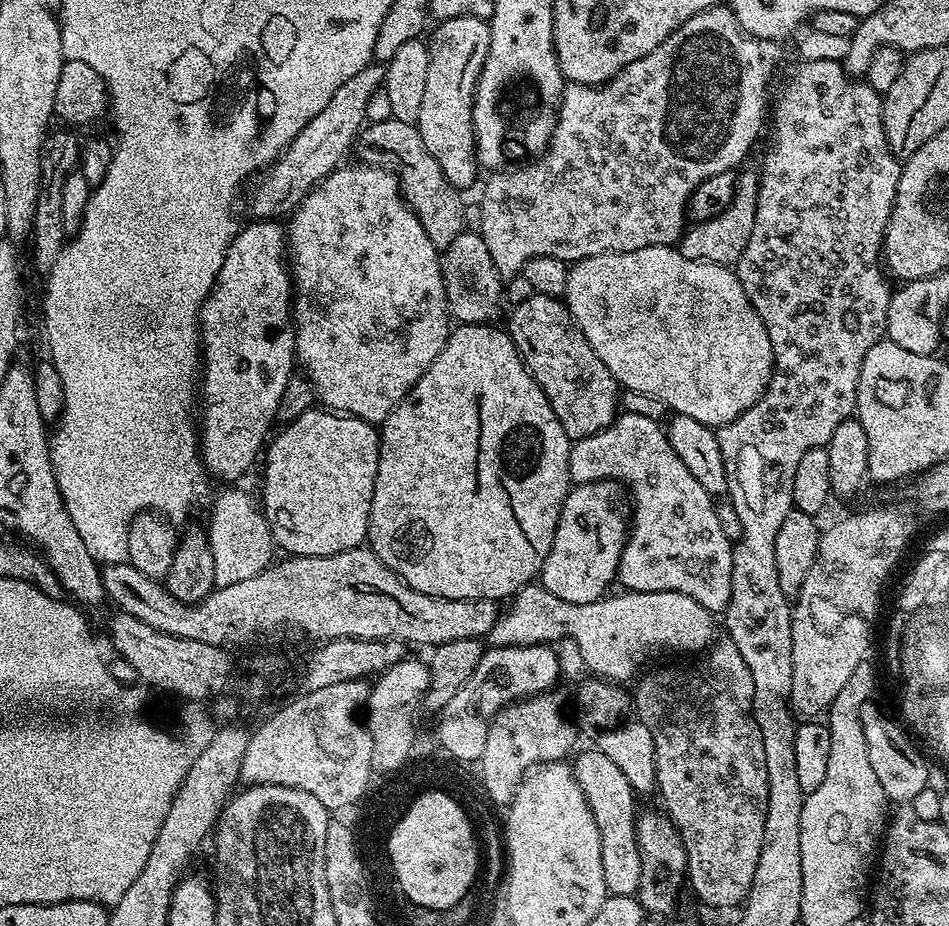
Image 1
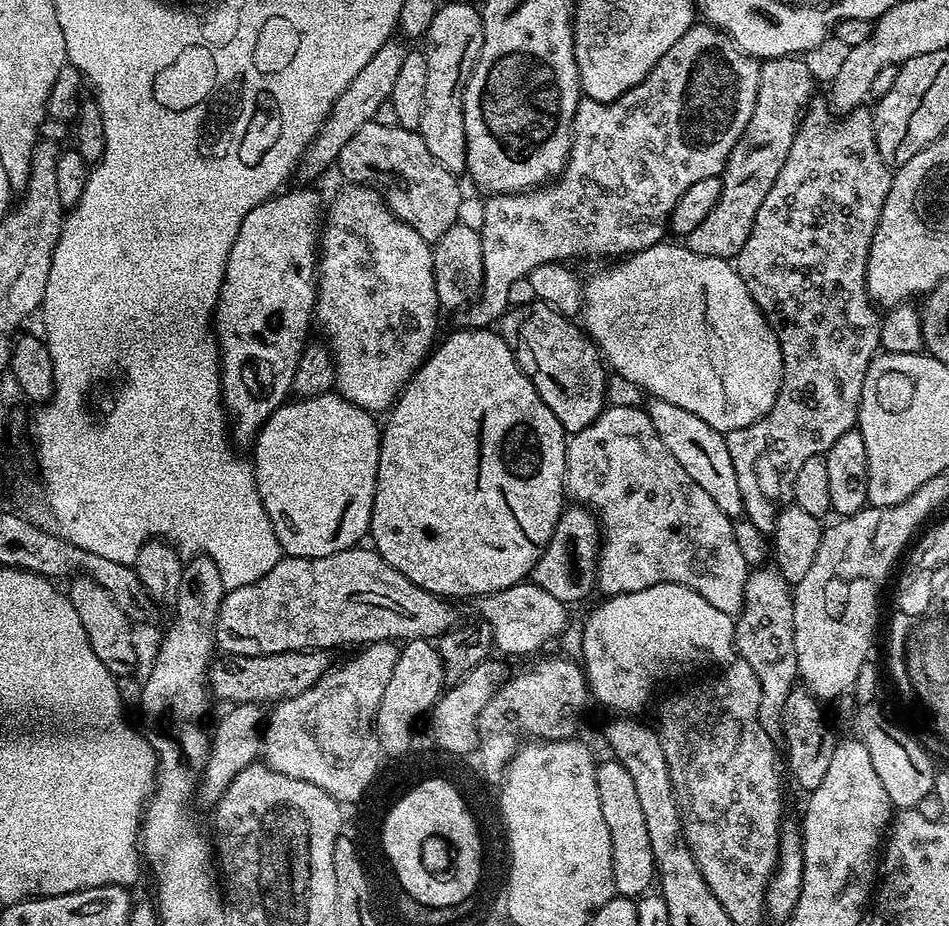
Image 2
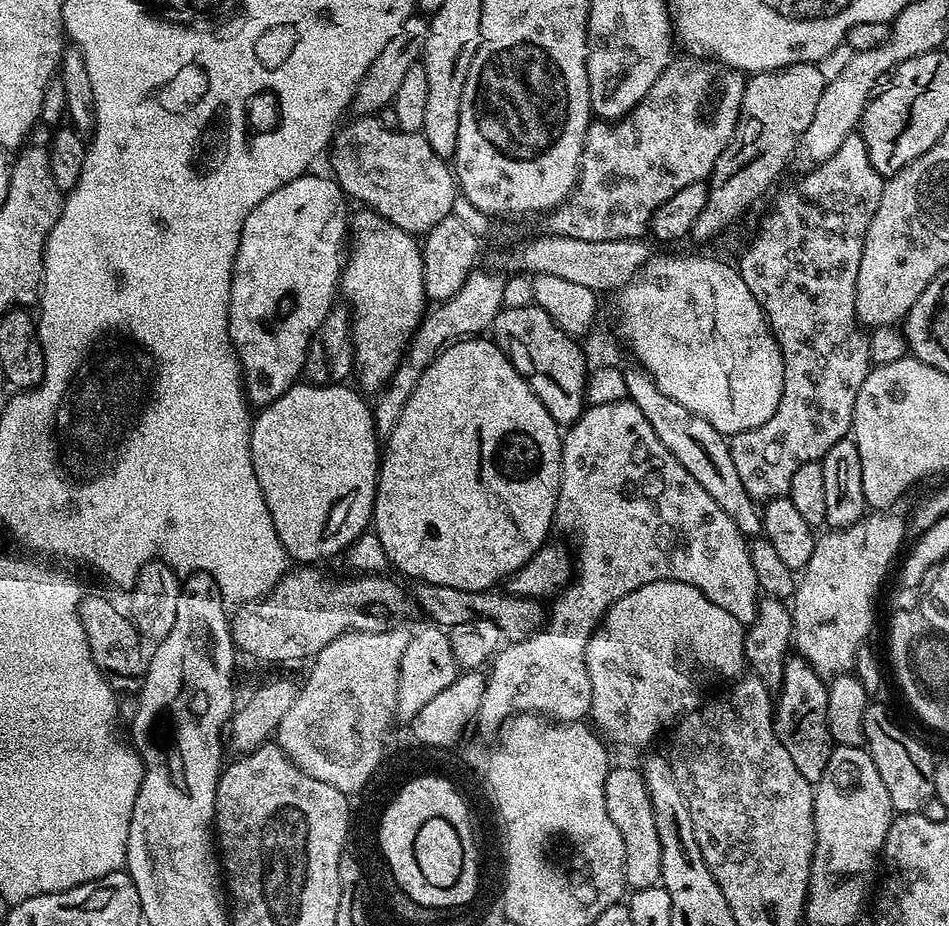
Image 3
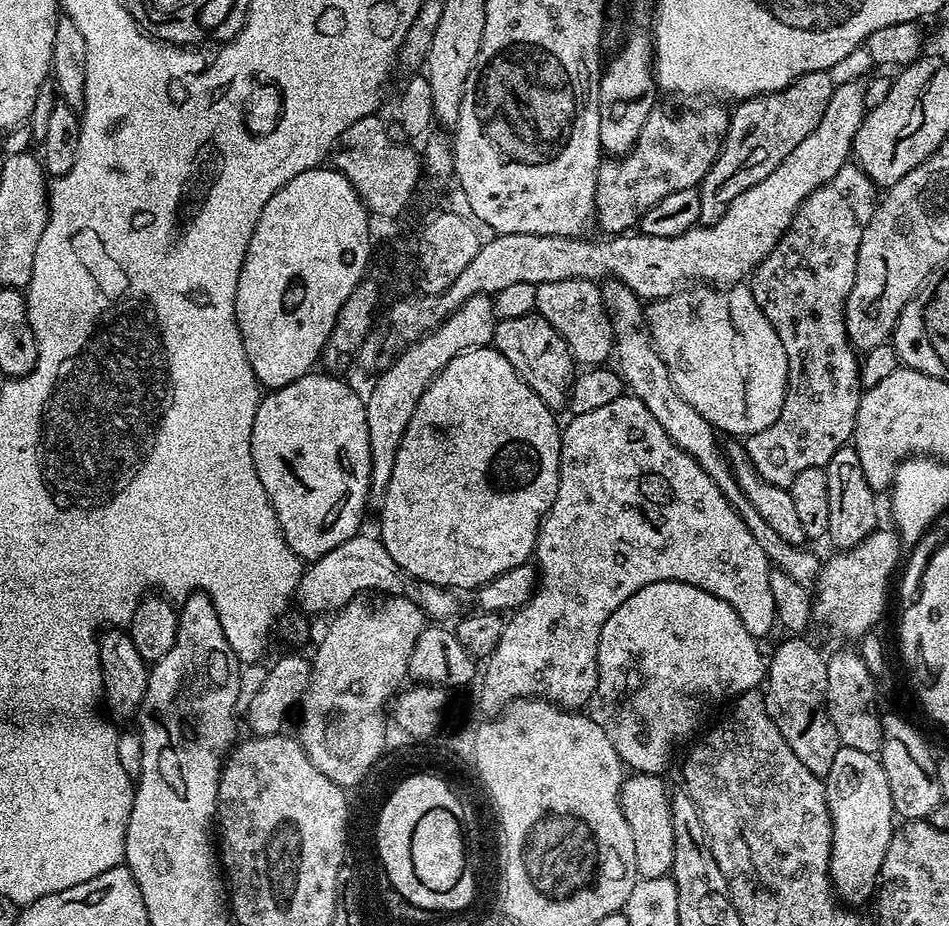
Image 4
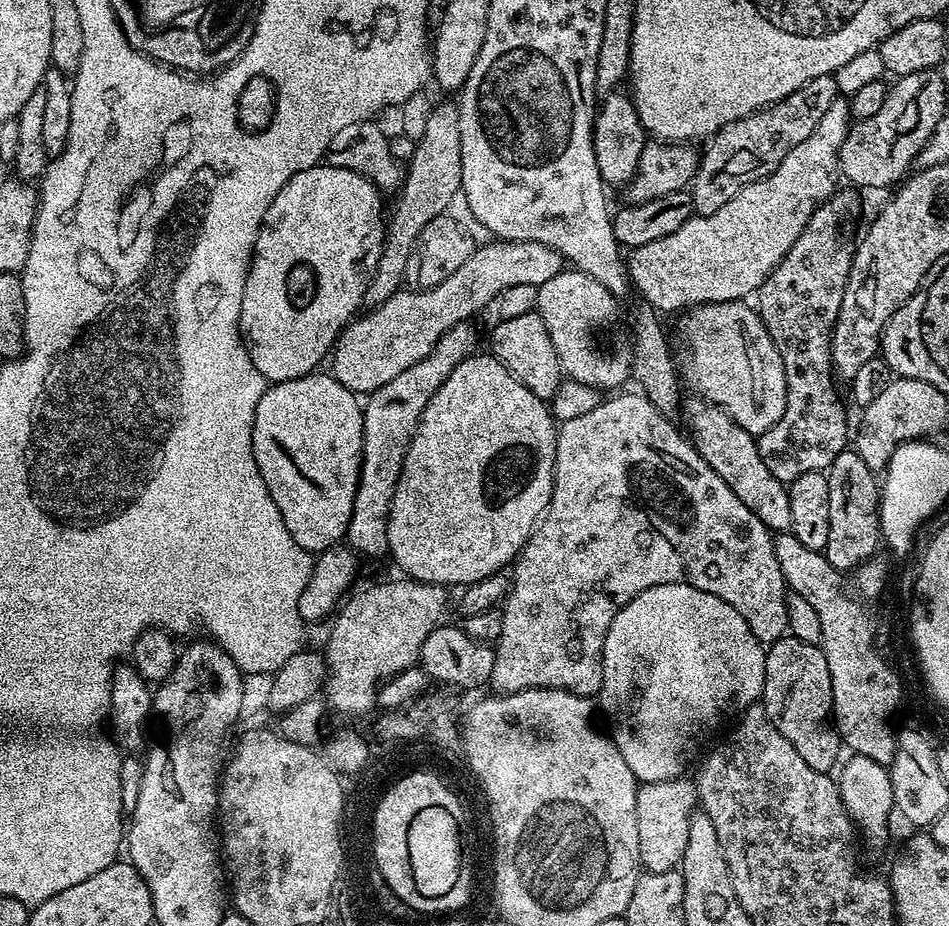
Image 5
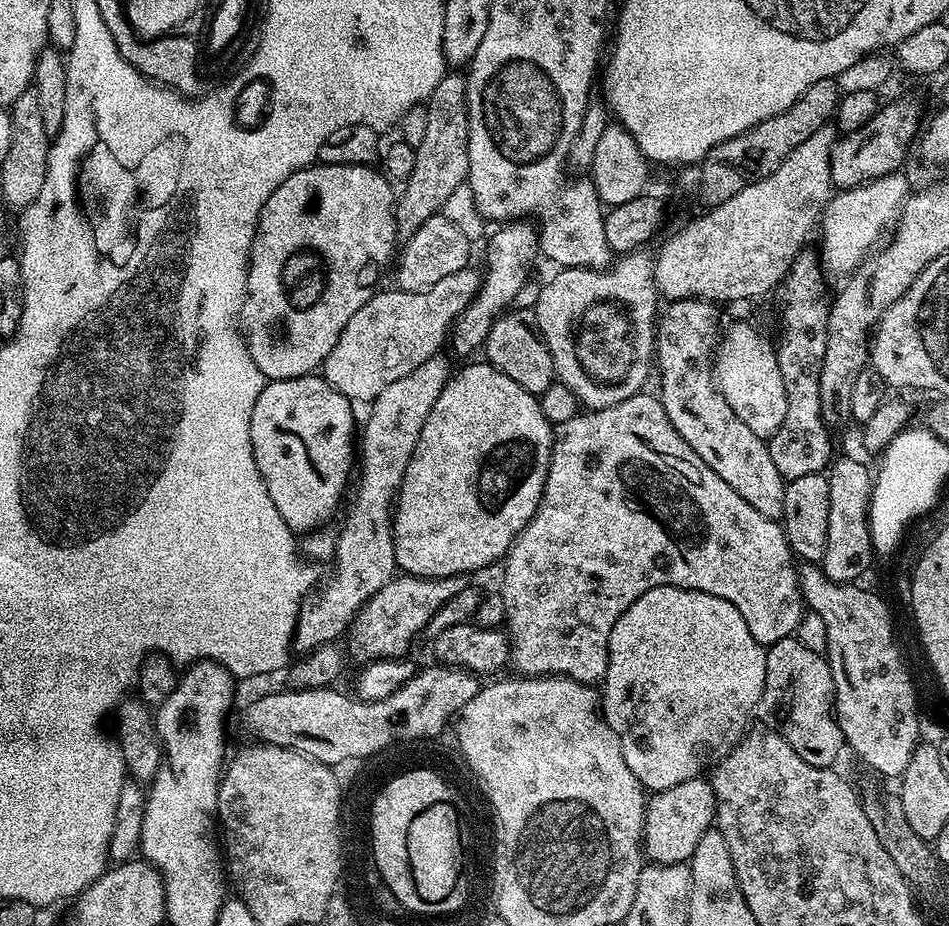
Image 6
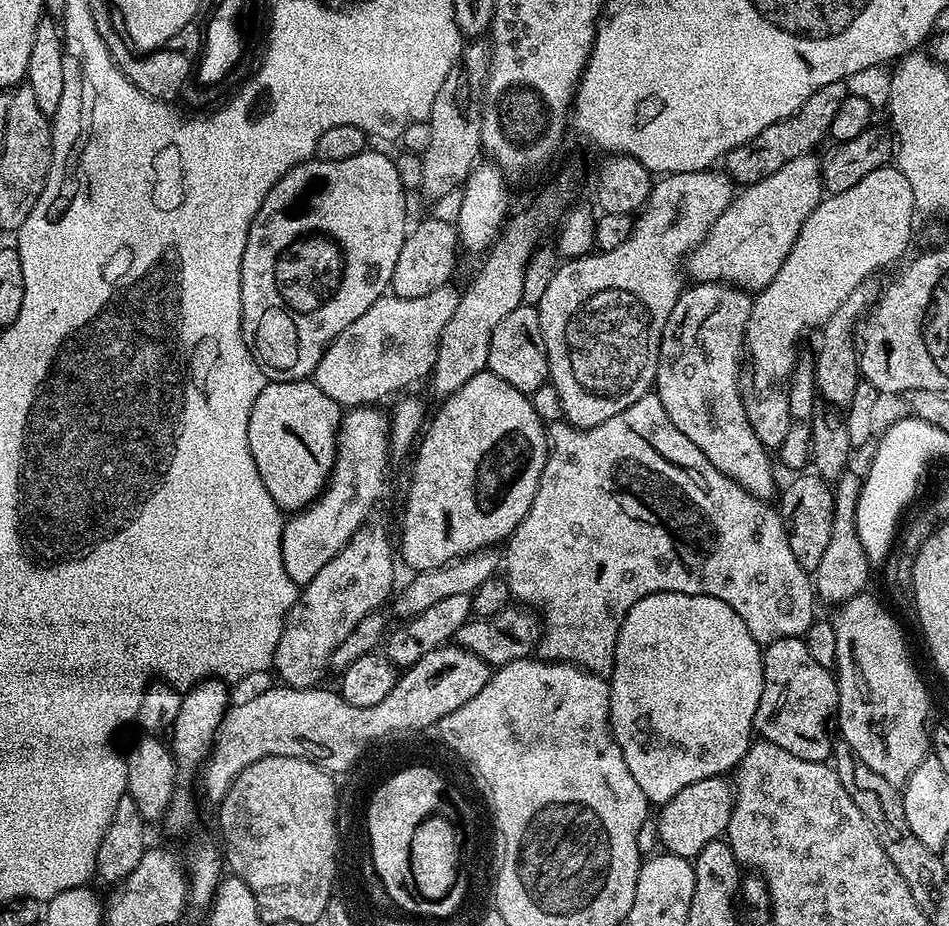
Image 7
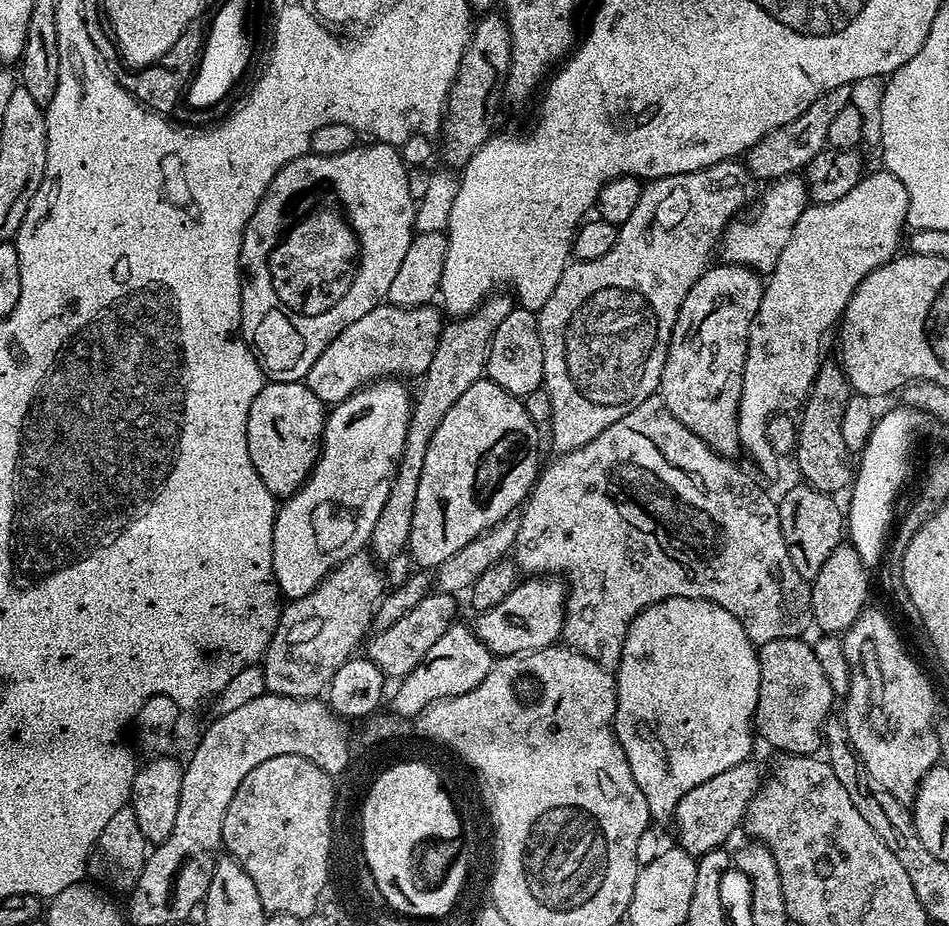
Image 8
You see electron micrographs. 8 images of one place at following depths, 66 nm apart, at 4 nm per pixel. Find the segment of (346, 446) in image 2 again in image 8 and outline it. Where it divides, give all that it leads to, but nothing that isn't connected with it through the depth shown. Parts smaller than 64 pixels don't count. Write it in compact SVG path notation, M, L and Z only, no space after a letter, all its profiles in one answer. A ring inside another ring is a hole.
M304 382L265 383L250 406L246 422L248 453L258 478L277 498L287 498L307 480L320 457L320 439L324 436L326 406Z

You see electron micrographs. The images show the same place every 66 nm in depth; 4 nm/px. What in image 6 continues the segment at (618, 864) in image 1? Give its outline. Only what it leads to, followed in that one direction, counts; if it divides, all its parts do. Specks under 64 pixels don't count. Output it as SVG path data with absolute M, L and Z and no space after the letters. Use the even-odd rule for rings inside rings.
M697 778L678 782L670 790L653 792L644 806L642 852L654 864L682 864L691 861L698 838L713 827L716 799L707 779Z

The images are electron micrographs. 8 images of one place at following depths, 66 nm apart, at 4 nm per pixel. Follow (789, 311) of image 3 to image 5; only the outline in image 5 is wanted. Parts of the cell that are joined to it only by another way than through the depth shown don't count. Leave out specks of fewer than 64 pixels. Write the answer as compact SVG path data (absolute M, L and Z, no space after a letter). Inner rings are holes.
M837 191L824 204L814 210L810 222L798 234L798 242L790 246L786 258L766 278L758 293L758 311L760 320L766 326L778 354L782 354L782 366L788 383L786 410L782 418L770 430L759 433L756 445L774 478L790 482L798 474L824 472L832 465L834 458L845 451L850 444L848 416L844 413L844 404L840 401L840 392L836 389L838 377L832 366L832 331L842 306L842 294L846 294L848 275L852 265L853 249L844 241L844 223L860 208L860 200L855 191Z

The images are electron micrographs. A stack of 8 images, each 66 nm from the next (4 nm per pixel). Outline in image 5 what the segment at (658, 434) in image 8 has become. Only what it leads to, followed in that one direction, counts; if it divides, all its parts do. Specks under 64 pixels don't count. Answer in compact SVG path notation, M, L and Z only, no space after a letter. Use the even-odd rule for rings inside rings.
M628 392L625 396L612 394L601 399L590 414L582 414L578 418L570 418L559 425L556 434L556 461L554 462L554 486L548 509L542 519L532 530L532 537L524 543L524 548L516 557L510 568L510 587L502 601L502 634L494 642L494 670L490 688L493 693L507 694L521 692L523 688L567 688L579 696L595 697L602 686L602 650L606 642L606 630L610 630L610 622L626 602L630 602L642 590L662 586L663 584L689 584L698 590L706 590L722 602L730 602L742 618L746 618L746 626L767 646L780 639L788 632L788 598L789 589L784 583L782 566L778 566L778 558L772 545L773 533L761 520L714 474L711 466L696 453L696 446L687 435L684 436L671 424L672 420L653 406L643 394Z

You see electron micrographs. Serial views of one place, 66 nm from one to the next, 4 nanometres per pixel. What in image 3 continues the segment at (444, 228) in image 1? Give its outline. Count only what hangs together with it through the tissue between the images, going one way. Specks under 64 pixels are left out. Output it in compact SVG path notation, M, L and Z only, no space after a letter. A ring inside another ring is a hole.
M364 114L353 124L345 123L343 127L337 131L336 135L332 138L332 143L330 145L330 156L332 152L332 172L331 175L334 177L337 184L339 184L341 190L344 192L345 197L351 198L352 196L356 200L361 200L363 207L365 209L371 210L379 214L384 220L388 220L394 226L398 226L404 232L410 232L413 236L420 238L423 237L431 228L438 226L438 222L442 222L442 218L452 215L452 207L456 201L458 195L458 185L456 183L456 177L454 175L453 169L448 168L446 165L445 157L434 154L434 150L430 146L430 142L426 142L426 138L420 132L401 132L399 130L391 132L386 130L386 126L382 126L382 122L372 114Z

